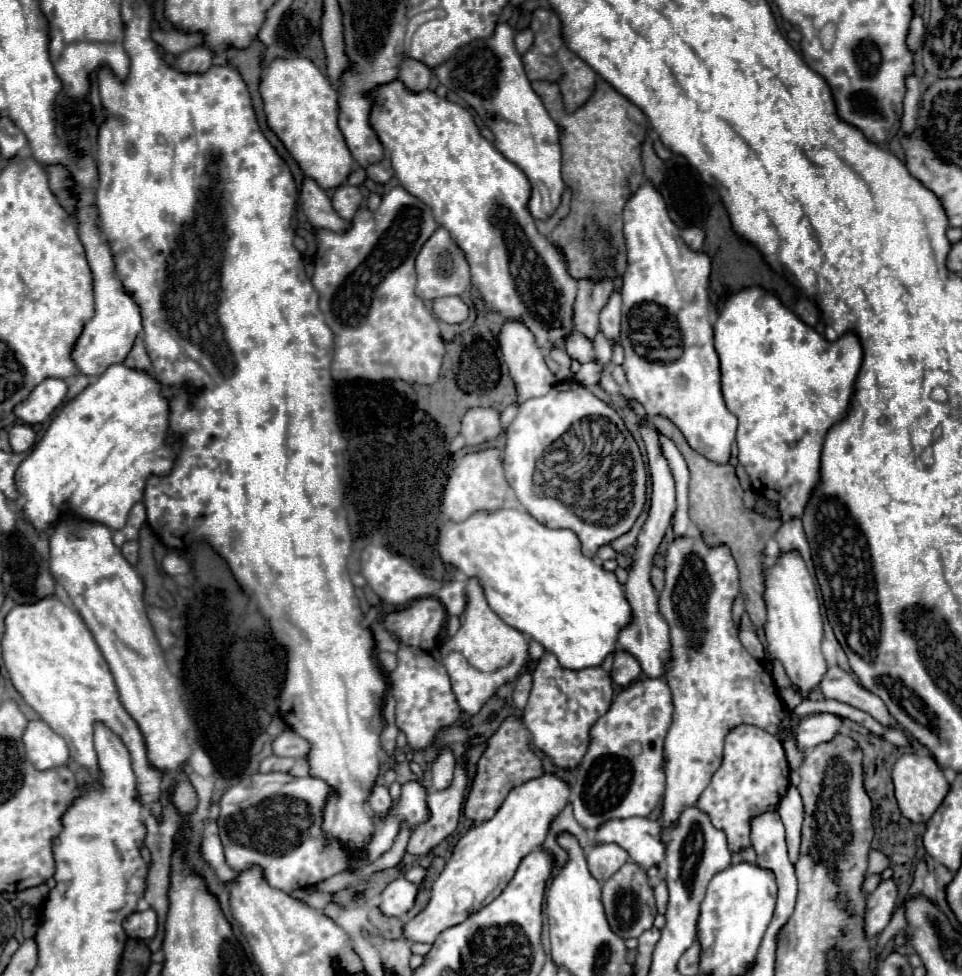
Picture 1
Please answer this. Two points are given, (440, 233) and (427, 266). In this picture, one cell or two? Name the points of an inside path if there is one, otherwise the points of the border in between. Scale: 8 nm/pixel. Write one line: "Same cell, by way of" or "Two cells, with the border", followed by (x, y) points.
Same cell, by way of (437, 249)

